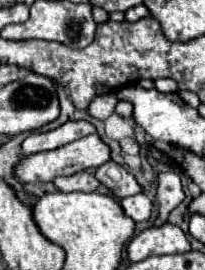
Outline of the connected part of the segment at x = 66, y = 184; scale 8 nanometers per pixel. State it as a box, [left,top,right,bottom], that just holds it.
[53,172,99,192]

